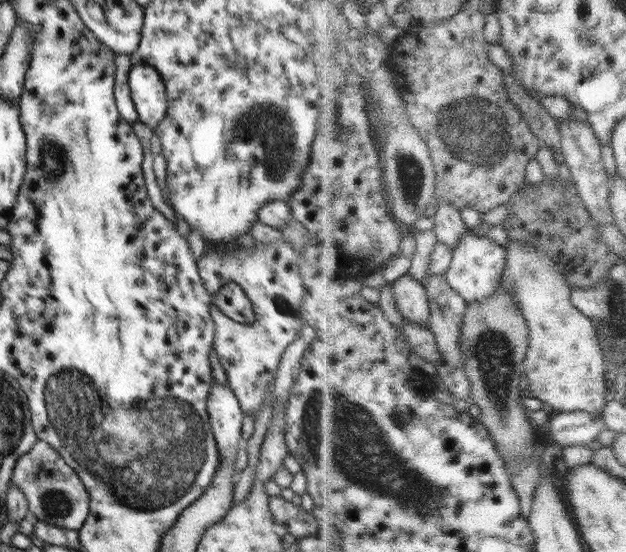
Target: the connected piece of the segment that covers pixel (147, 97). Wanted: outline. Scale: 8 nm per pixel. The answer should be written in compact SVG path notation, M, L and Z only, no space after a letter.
M131 60L127 83L139 120L155 130L167 112L166 88L156 68L139 60Z

